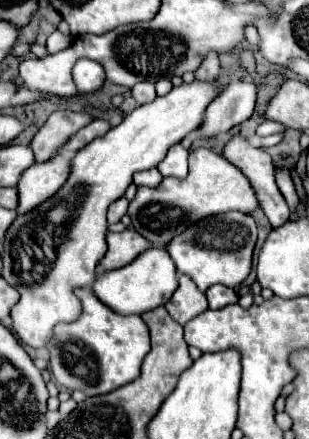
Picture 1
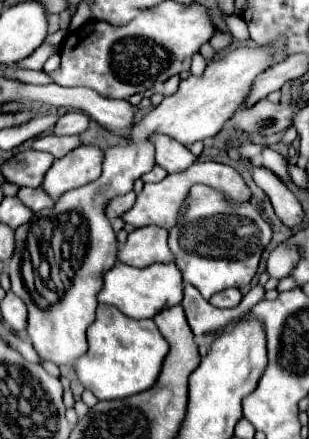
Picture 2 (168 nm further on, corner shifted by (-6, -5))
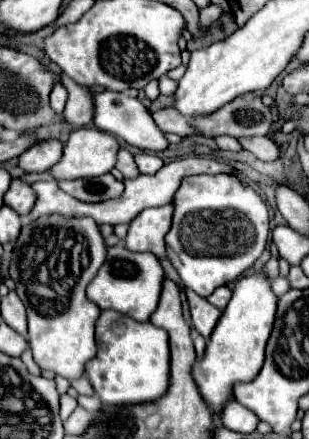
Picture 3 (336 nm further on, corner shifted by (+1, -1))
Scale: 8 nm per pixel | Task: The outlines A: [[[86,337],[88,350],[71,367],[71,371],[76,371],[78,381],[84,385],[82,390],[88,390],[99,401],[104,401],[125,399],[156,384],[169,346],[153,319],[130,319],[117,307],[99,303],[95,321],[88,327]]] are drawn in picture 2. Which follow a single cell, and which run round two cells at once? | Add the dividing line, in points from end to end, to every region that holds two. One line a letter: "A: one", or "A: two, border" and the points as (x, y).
A: one

